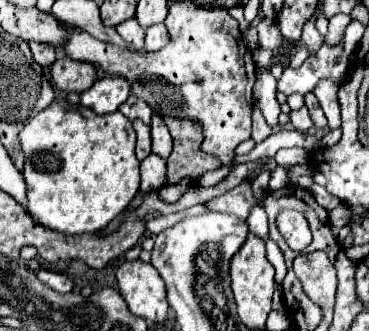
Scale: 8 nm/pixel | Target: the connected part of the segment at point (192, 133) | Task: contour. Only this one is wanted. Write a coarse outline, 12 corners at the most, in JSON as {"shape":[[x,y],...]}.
{"shape":[[163,119],[173,137],[168,185],[221,167],[199,123]]}

